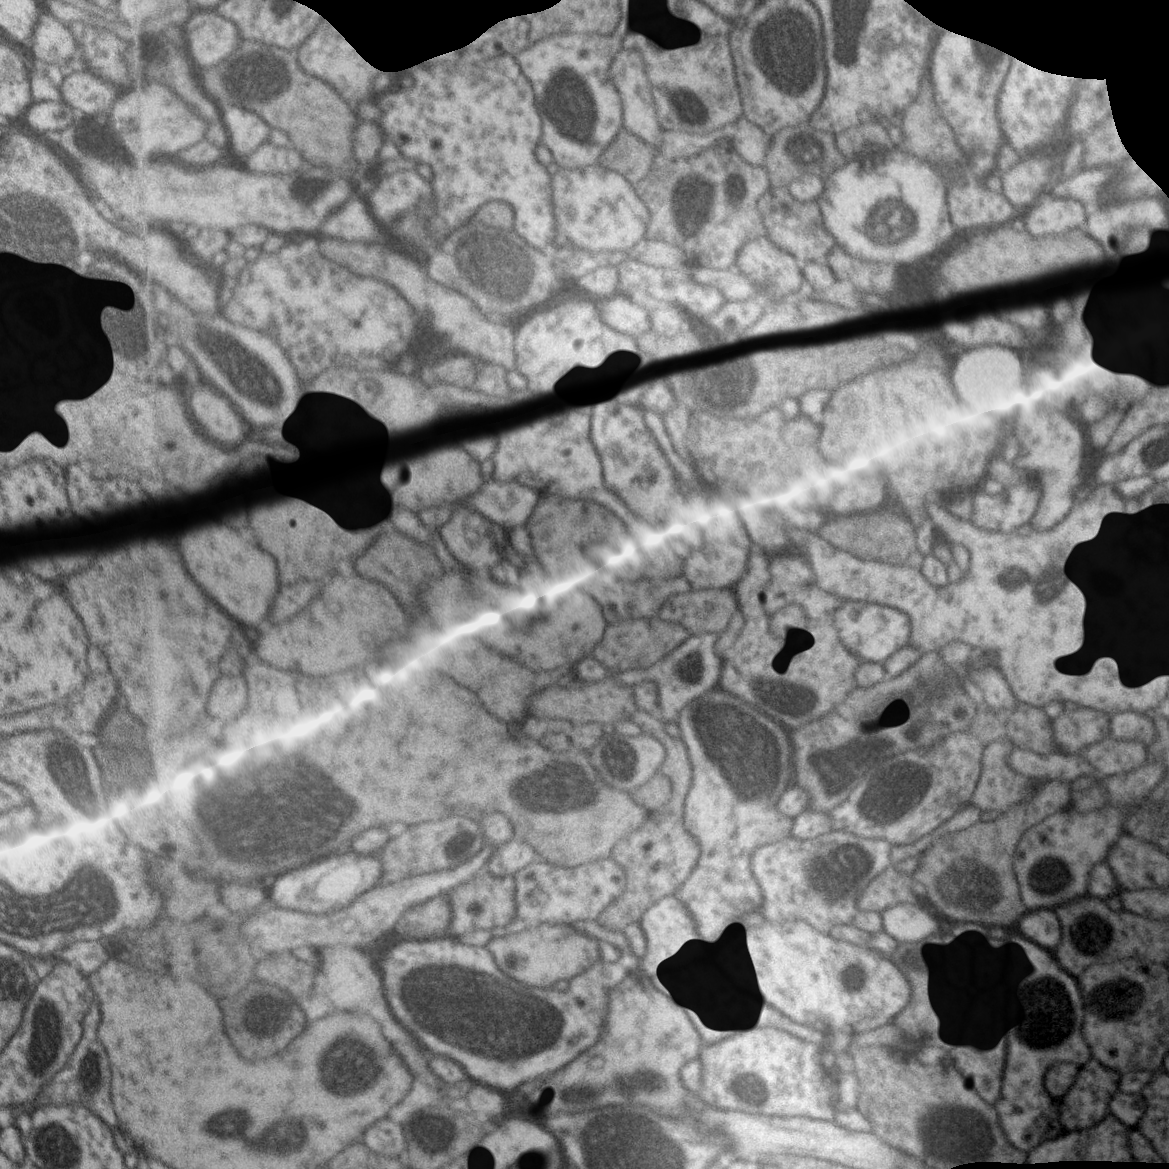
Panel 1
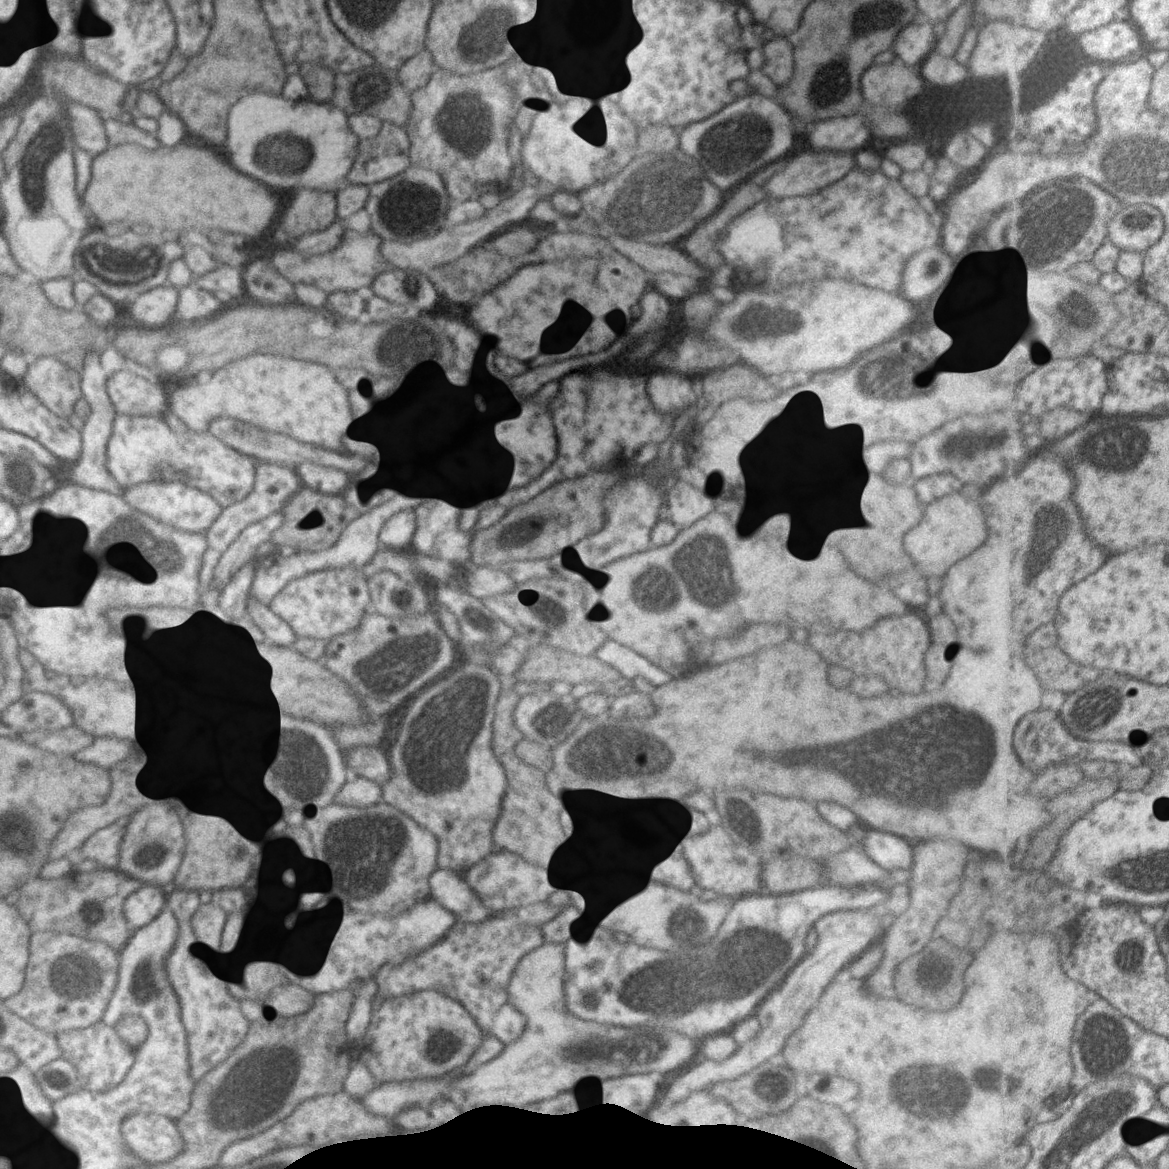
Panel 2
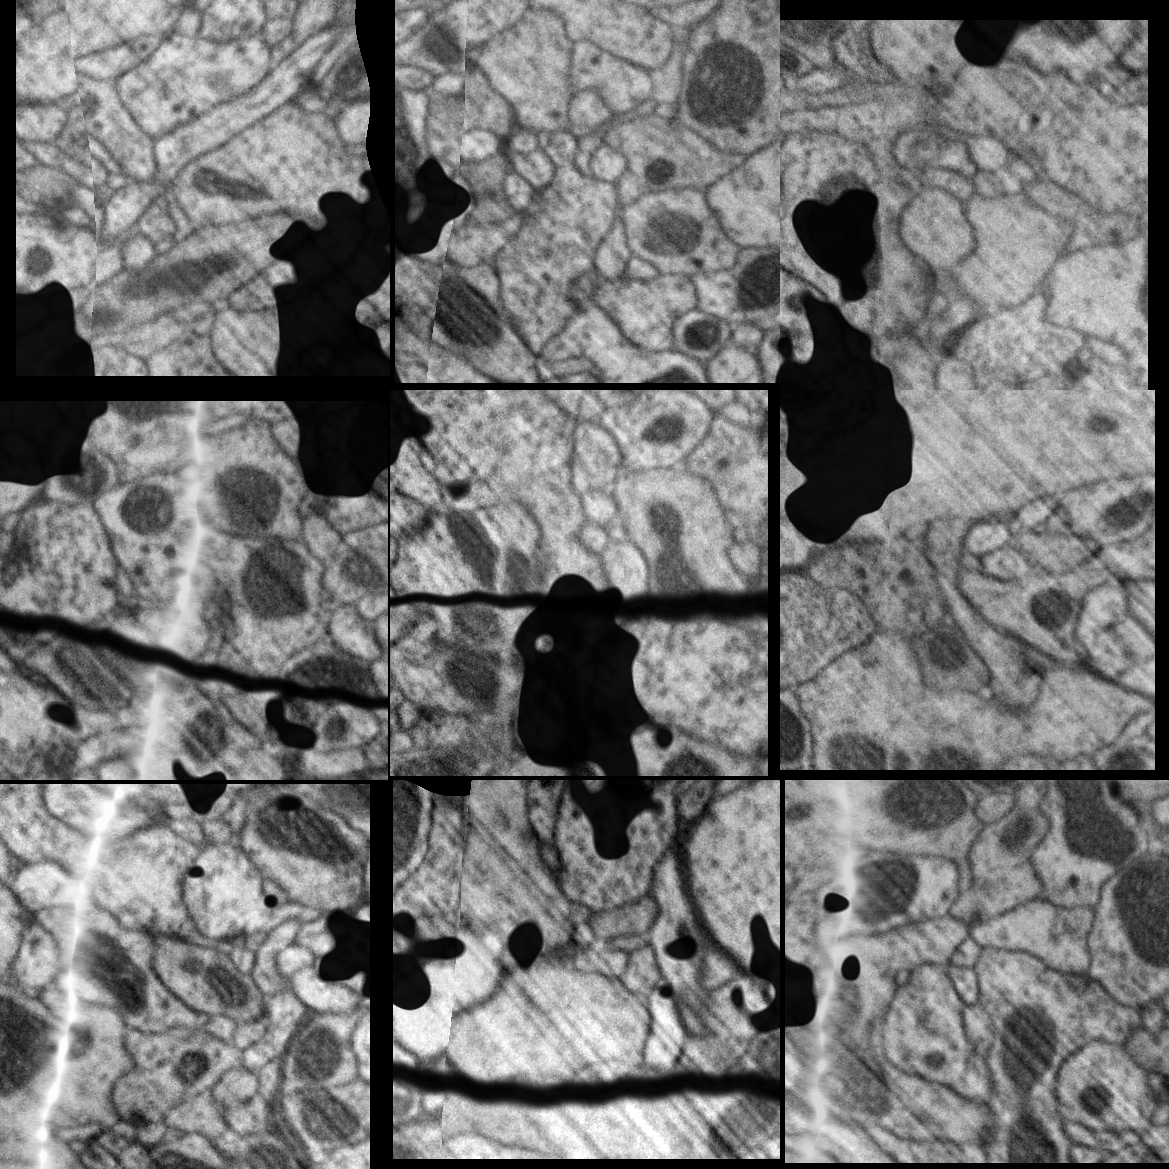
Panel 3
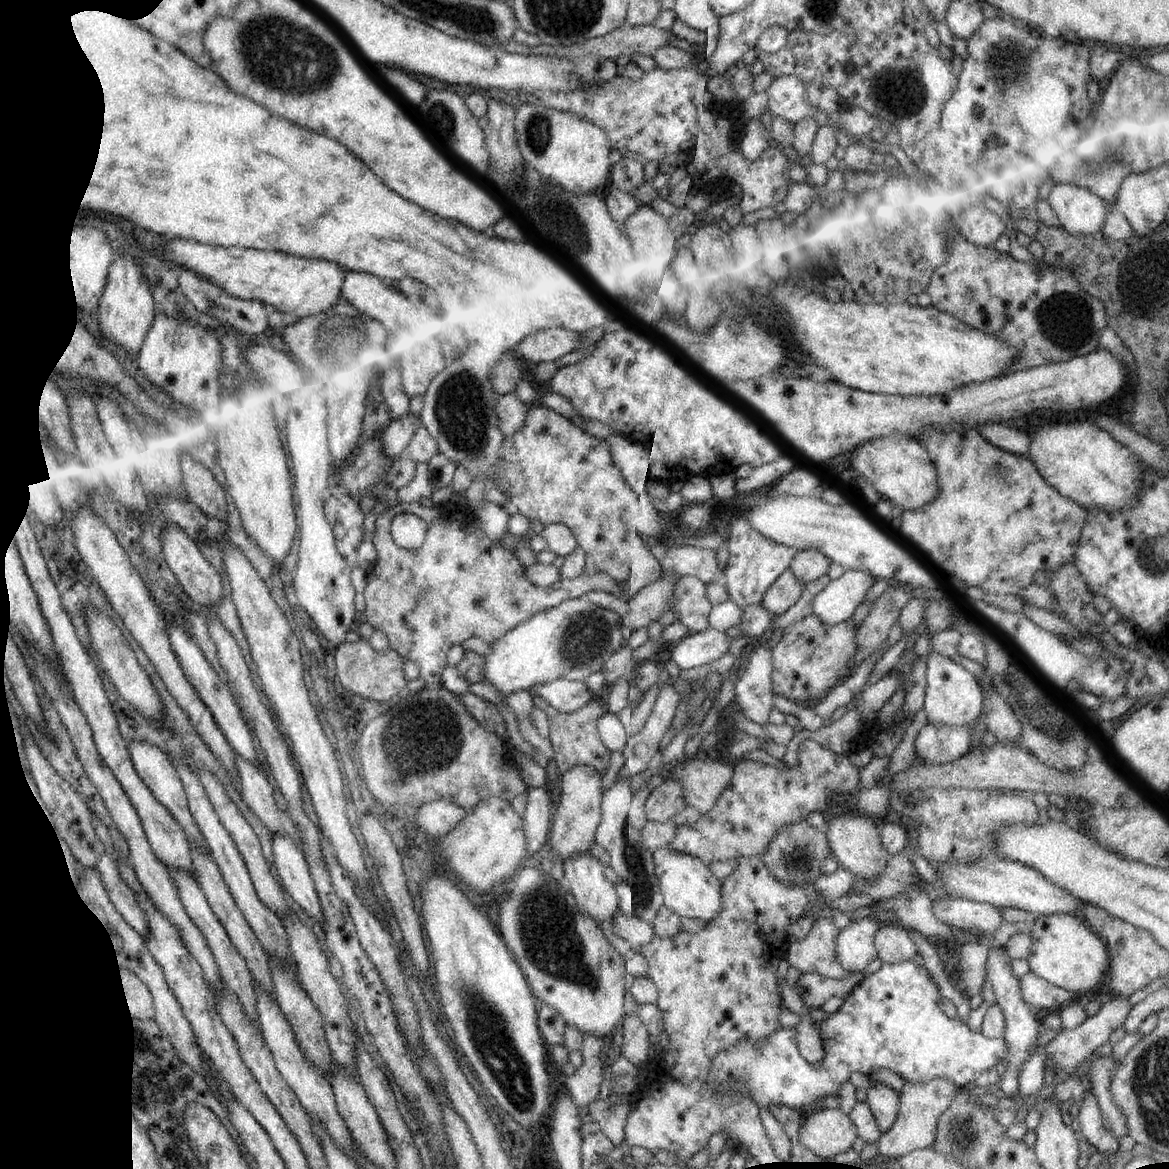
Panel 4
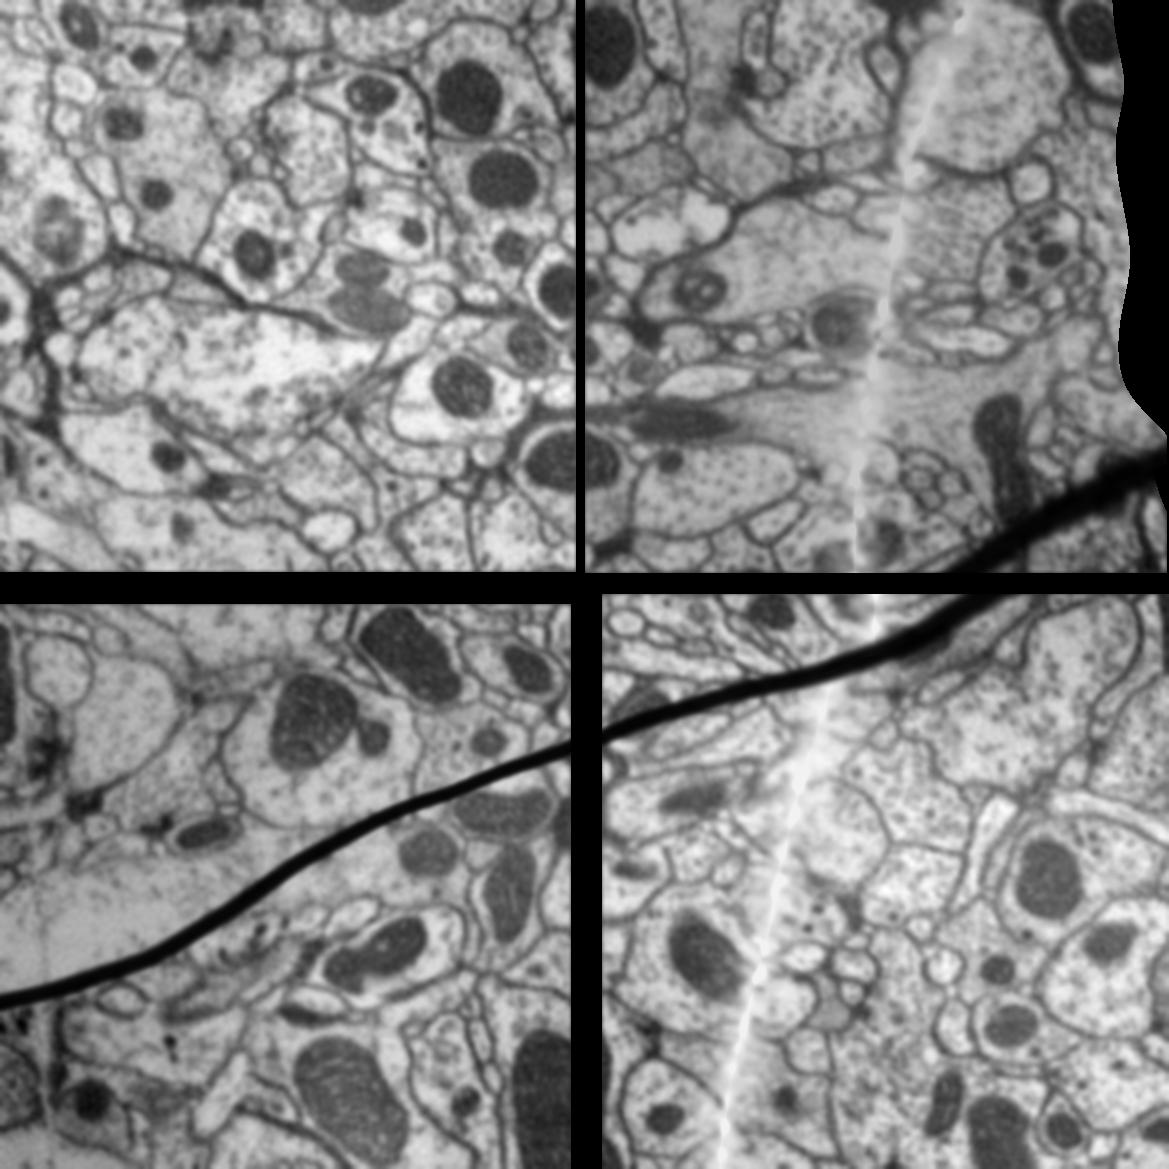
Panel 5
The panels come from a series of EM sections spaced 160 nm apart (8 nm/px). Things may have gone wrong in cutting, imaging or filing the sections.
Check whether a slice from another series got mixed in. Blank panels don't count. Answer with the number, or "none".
4

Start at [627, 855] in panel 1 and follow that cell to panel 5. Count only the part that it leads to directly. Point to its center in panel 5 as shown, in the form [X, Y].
[506, 896]

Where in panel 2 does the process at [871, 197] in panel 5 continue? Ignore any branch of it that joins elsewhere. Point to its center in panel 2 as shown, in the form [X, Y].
[89, 131]

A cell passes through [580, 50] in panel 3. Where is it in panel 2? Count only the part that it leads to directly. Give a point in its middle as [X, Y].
[103, 845]

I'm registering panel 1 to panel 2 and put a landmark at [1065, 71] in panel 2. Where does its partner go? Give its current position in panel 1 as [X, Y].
[91, 140]

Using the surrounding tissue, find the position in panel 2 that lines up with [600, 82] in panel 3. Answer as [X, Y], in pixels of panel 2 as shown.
[150, 834]

